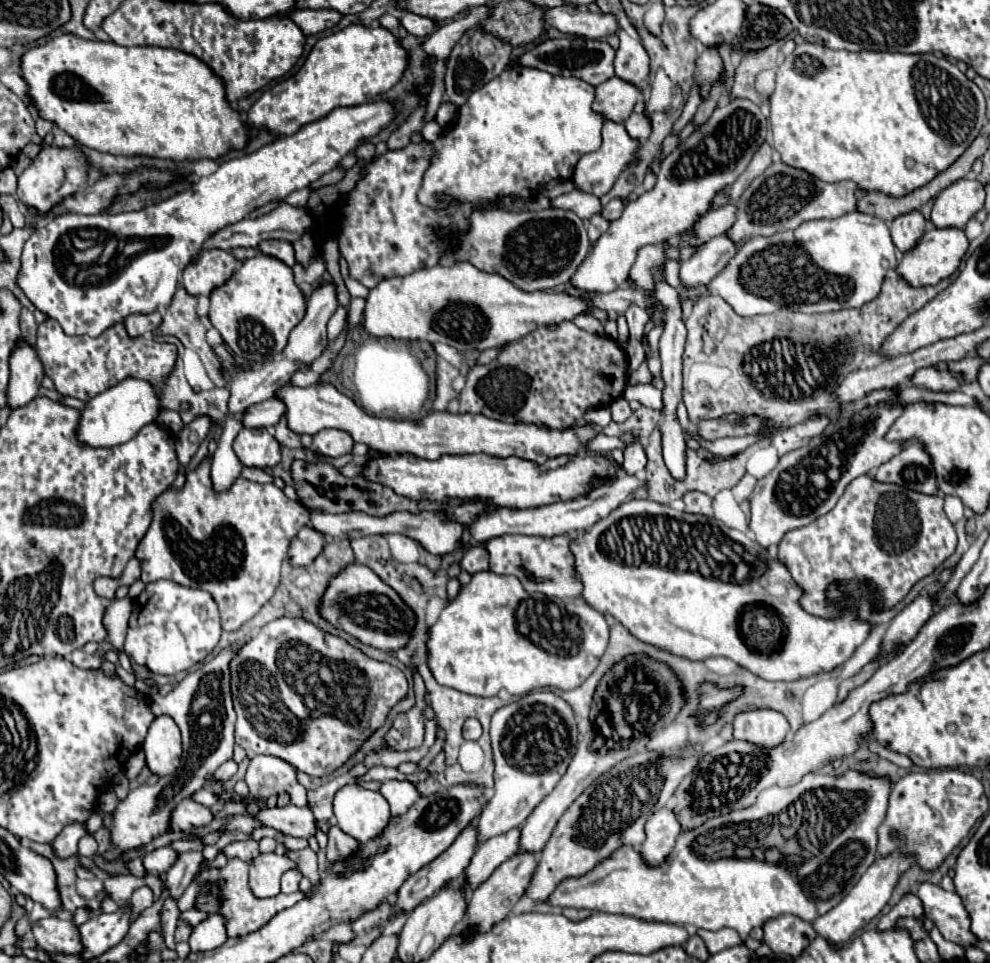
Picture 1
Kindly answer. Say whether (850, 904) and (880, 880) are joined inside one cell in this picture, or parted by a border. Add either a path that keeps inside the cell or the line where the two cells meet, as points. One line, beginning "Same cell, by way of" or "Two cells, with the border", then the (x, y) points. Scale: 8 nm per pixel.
Same cell, by way of (869, 895)

